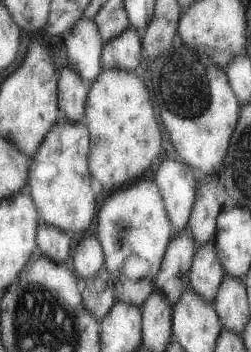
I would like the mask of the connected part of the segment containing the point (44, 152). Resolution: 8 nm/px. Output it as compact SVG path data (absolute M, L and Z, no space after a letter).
M66 116L54 123L35 154L29 158L29 191L41 219L37 227L37 251L56 262L70 264L72 234L84 233L96 215L96 197L89 170L89 129L86 123Z

